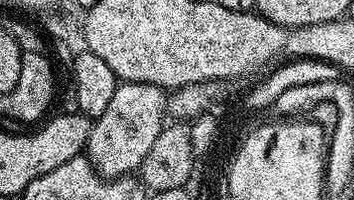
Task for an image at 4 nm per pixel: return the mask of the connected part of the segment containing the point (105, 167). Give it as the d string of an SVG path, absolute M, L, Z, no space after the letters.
M120 81L117 92L113 92L113 100L109 100L109 108L105 108L105 112L91 124L85 156L93 169L104 178L134 175L153 140L157 140L163 131L163 113L166 115L168 110L168 95L159 86Z

